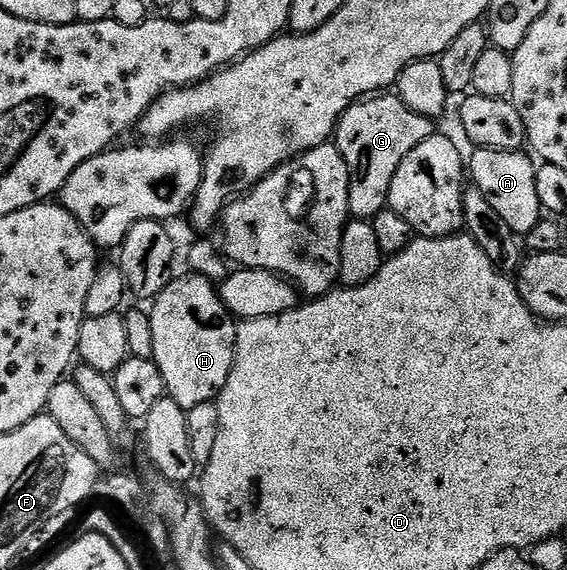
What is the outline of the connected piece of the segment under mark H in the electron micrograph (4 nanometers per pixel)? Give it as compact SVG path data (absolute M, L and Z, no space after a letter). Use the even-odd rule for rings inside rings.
M186 272L173 277L162 288L162 292L151 303L150 329L154 332L154 352L152 361L158 364L158 372L162 372L164 392L174 400L185 412L198 408L198 404L215 402L222 388L226 388L226 380L230 380L230 372L236 359L236 327L237 319L226 308L220 298L219 289L210 280L193 272Z

